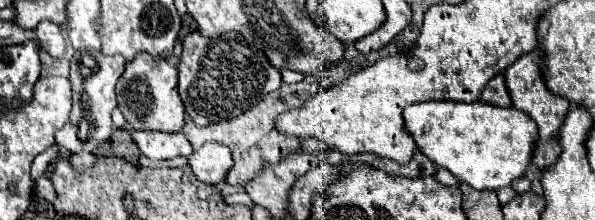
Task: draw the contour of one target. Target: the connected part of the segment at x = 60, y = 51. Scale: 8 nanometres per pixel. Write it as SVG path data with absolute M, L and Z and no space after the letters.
M42 21L36 27L36 37L38 37L40 47L46 47L46 51L48 51L50 57L54 57L54 59L62 59L64 57L64 53L66 53L66 41L64 41L58 25L54 25L50 21Z

